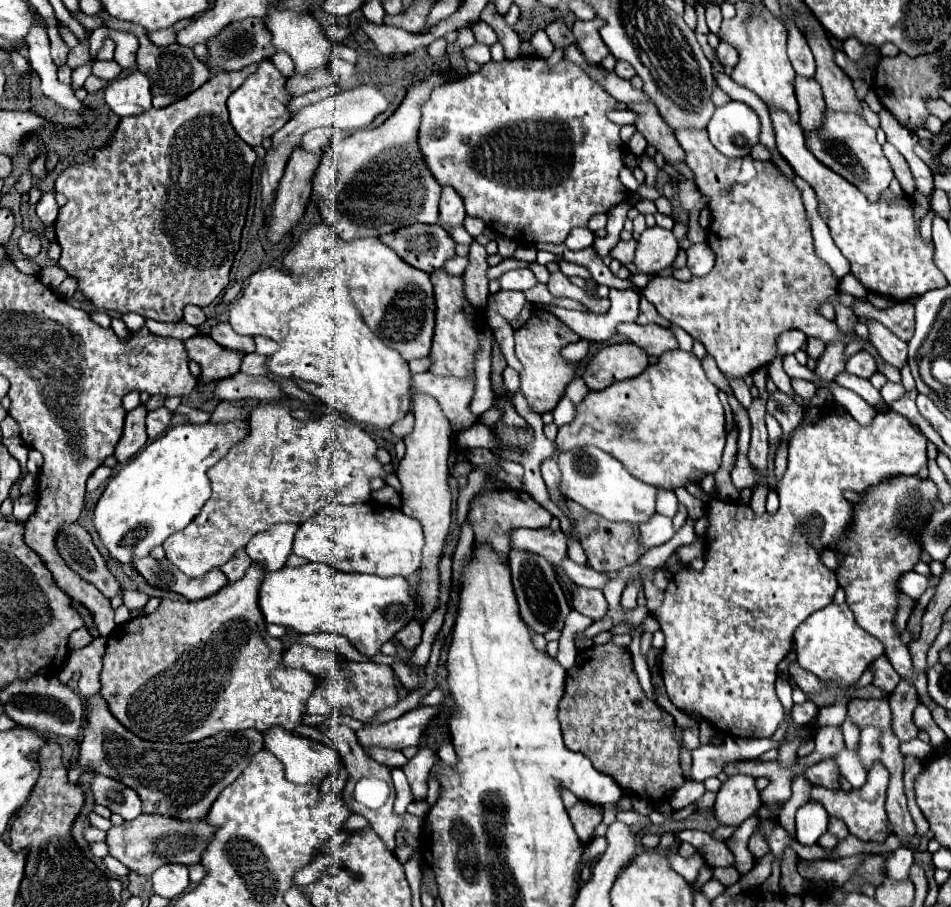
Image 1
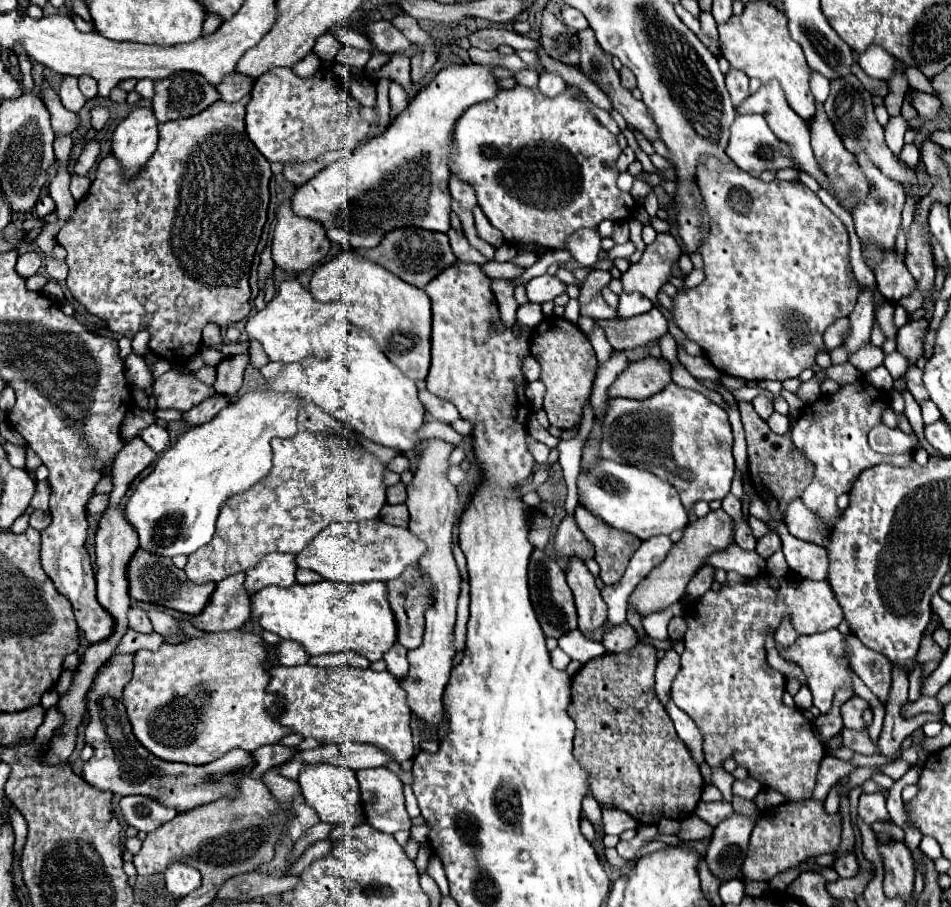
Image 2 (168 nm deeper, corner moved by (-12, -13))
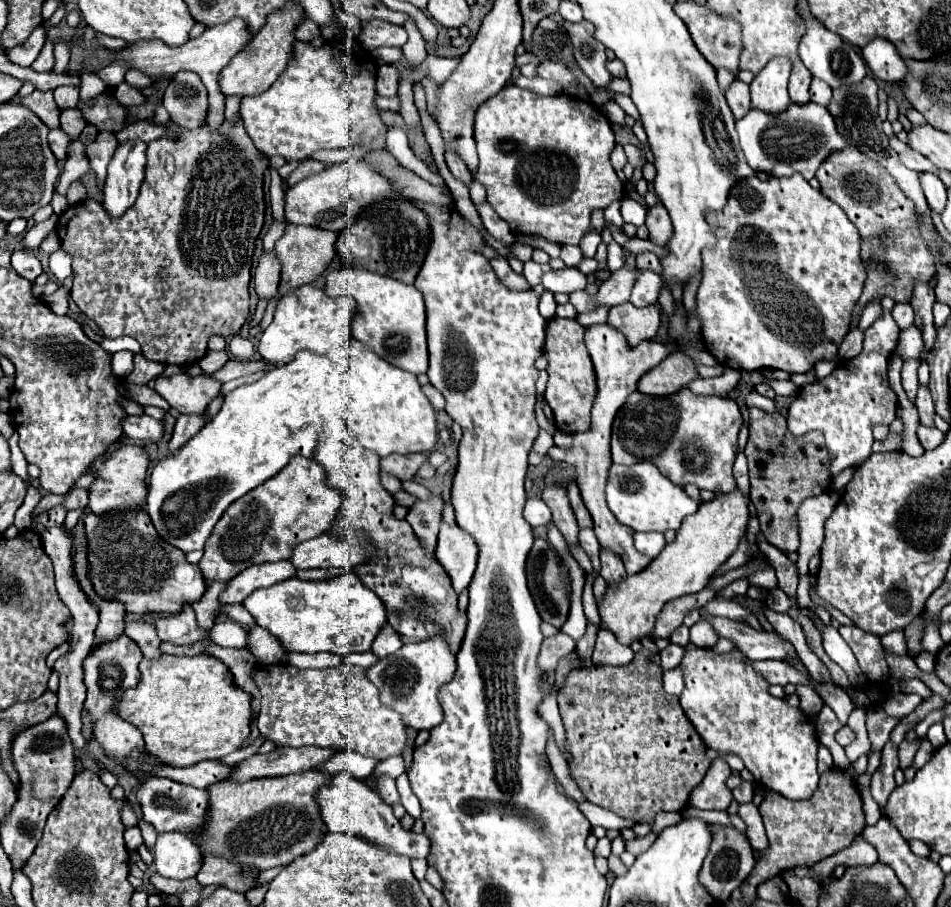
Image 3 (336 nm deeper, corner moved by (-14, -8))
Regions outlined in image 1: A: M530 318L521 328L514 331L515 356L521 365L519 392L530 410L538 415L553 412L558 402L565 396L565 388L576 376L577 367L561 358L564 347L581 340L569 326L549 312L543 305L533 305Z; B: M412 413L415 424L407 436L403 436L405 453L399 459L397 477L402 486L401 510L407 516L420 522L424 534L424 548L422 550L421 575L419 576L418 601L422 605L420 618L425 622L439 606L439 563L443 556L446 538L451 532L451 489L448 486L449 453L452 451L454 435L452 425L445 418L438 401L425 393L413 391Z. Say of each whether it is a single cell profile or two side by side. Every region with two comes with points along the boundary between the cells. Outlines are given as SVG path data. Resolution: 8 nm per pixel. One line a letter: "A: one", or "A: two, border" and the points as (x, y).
A: one
B: one

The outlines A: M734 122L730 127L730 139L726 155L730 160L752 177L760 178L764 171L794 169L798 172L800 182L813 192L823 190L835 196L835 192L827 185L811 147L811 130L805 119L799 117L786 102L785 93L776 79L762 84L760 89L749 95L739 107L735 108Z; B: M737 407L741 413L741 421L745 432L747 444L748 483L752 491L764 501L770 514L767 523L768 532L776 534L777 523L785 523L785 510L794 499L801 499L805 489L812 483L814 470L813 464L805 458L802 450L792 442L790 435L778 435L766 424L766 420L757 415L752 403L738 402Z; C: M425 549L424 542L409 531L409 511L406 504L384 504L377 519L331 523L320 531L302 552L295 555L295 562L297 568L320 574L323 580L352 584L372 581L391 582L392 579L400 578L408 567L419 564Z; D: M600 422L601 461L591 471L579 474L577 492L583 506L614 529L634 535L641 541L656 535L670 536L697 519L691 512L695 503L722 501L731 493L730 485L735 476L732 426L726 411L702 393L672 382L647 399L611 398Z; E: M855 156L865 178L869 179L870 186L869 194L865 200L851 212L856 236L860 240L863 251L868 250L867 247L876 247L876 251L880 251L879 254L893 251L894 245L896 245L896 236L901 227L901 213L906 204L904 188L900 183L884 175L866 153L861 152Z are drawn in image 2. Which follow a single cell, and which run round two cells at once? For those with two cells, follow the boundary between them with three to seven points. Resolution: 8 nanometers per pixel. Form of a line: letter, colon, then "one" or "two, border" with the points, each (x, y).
A: two, border (737, 114), (759, 114), (769, 129), (788, 144), (791, 156), (820, 188)
B: one
C: two, border (379, 518), (388, 524), (408, 528)
D: two, border (601, 458), (632, 464), (667, 481), (688, 513), (689, 521)
E: one

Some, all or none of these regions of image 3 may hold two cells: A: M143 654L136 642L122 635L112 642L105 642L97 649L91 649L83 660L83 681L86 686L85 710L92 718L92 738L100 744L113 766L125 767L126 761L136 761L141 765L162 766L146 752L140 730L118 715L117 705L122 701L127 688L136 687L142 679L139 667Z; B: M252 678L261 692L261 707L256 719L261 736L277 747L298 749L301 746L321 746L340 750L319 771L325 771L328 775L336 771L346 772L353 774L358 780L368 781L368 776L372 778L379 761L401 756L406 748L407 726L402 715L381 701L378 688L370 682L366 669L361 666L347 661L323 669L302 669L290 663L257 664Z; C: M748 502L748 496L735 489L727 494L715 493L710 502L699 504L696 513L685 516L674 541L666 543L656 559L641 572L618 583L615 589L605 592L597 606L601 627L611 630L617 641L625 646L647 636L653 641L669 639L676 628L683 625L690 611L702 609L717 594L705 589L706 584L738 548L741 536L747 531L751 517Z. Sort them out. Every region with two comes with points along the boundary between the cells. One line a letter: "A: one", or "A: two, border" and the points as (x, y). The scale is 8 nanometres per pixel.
A: one
B: two, border (340, 751), (345, 749), (359, 752), (363, 755), (374, 757), (378, 761)
C: two, border (704, 589), (702, 588), (697, 592), (686, 593), (671, 599), (657, 614), (651, 636)

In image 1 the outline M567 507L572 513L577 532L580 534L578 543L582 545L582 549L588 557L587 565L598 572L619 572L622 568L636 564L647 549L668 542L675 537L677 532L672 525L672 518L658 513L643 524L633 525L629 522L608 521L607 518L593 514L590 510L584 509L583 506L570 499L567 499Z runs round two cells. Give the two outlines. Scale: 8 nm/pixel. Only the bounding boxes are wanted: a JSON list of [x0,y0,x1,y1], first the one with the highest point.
[[567,499,647,573],[639,513,677,549]]

